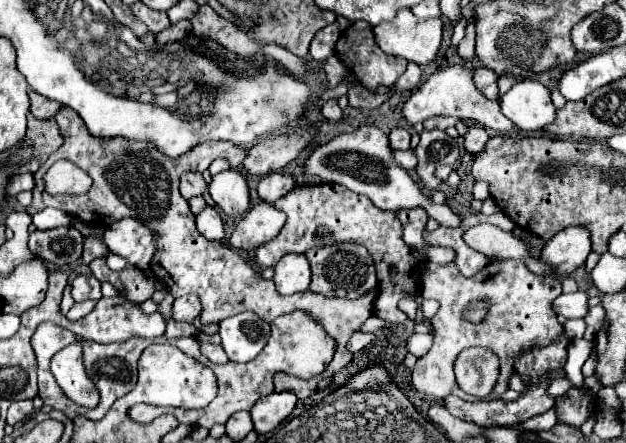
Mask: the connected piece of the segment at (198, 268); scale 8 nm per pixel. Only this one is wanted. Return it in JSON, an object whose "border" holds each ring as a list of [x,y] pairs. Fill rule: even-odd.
{"border":[[[62,107],[54,119],[64,137],[64,145],[50,155],[50,159],[42,165],[42,169],[34,173],[34,181],[36,181],[32,189],[34,201],[30,207],[26,207],[28,215],[34,215],[46,207],[56,207],[84,223],[96,223],[100,217],[106,217],[106,225],[108,225],[122,217],[134,217],[150,225],[150,229],[160,231],[158,249],[154,253],[154,261],[150,263],[150,269],[154,277],[172,291],[174,297],[182,297],[188,293],[200,297],[202,315],[204,315],[202,323],[220,323],[222,319],[236,315],[240,311],[254,311],[264,321],[274,321],[278,315],[286,315],[292,311],[306,311],[336,341],[334,359],[330,361],[324,373],[306,381],[292,375],[274,375],[276,391],[294,391],[298,399],[306,399],[318,391],[320,381],[334,377],[342,367],[350,363],[352,353],[346,351],[346,341],[368,317],[374,315],[376,289],[370,289],[366,295],[358,299],[324,297],[312,293],[310,289],[284,297],[274,289],[274,281],[262,279],[244,257],[240,257],[220,241],[208,241],[196,231],[194,215],[188,207],[188,201],[178,191],[178,177],[184,171],[206,171],[208,165],[218,157],[228,159],[232,167],[240,167],[248,155],[244,147],[236,147],[230,141],[204,141],[192,147],[188,153],[172,159],[166,157],[156,145],[146,141],[134,141],[126,137],[112,137],[112,139],[92,137],[86,125],[82,125],[82,117],[78,117],[78,113],[74,113],[74,109],[70,107]],[[62,157],[72,161],[92,177],[94,183],[88,193],[56,195],[56,197],[44,193],[42,177],[48,171],[48,167]]]}

